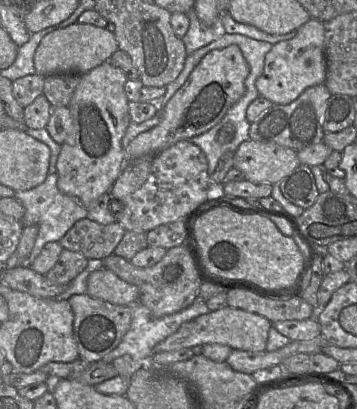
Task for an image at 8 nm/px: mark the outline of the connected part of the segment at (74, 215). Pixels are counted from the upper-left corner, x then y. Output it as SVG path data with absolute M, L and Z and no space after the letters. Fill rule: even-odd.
M27 129L24 131L29 136L46 144L50 149L50 161L48 175L40 185L24 191L15 191L14 197L25 209L21 220L23 226L37 225L38 234L29 254L29 265L40 254L44 245L52 241L60 241L67 231L80 219L87 218L88 209L72 196L62 193L57 187L56 162L61 150L61 145L53 140L48 131L44 129Z

